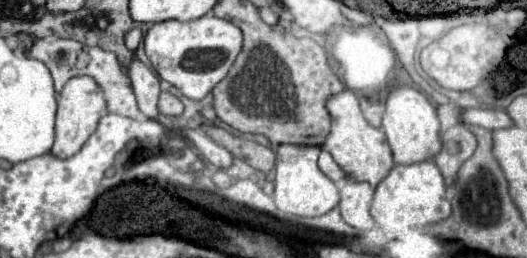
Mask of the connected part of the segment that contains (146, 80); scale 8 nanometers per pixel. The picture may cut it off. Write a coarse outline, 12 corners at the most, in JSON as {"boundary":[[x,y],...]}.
{"boundary":[[136,57],[128,65],[132,91],[148,119],[158,115],[160,79]]}

